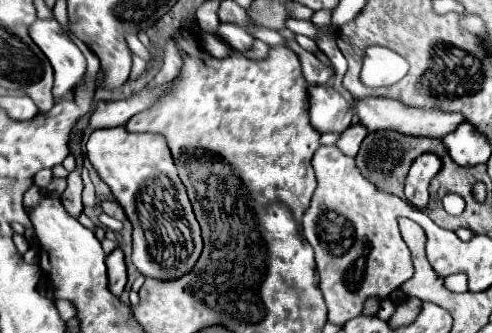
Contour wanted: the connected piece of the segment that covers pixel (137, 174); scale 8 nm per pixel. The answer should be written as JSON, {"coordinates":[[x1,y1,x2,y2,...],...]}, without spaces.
{"coordinates":[[125,126,101,128,89,136,87,156,133,224,133,264,137,270,155,280,177,280,189,274,203,250,201,228,163,136,131,134]]}

